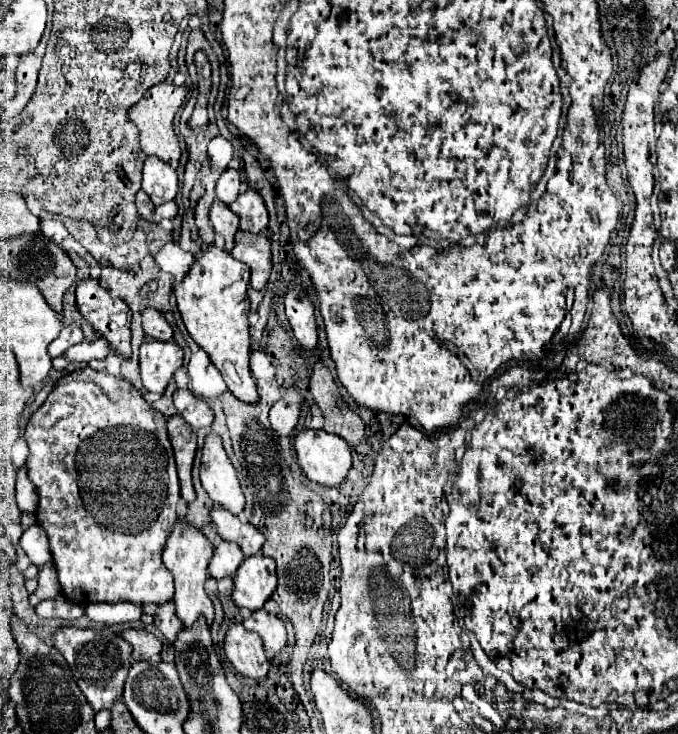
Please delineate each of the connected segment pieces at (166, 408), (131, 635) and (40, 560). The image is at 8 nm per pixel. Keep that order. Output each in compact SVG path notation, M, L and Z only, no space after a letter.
M172 381L172 383L166 387L164 395L162 395L156 403L152 403L152 407L158 409L166 419L170 419L170 417L176 413L176 407L174 407L174 403L172 403L172 393L174 393L174 391L176 391L176 383Z
M126 629L122 637L134 647L132 651L134 661L150 661L154 655L158 657L162 651L160 639L146 629Z
M36 523L22 533L20 547L26 551L26 555L30 557L30 561L36 567L42 567L44 563L48 563L52 559L50 549L48 549L48 537L46 537L44 529L40 529L40 525L36 525Z

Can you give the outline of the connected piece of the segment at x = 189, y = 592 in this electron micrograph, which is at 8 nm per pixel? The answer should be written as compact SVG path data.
M178 517L176 525L170 531L166 545L162 549L162 561L164 561L166 569L174 575L174 583L176 583L174 603L176 603L176 613L182 619L184 627L190 627L200 615L204 615L208 623L212 623L212 619L214 619L212 601L204 591L204 581L208 577L208 563L212 559L212 553L214 553L214 547L206 539L206 535L198 527L194 527L188 521Z

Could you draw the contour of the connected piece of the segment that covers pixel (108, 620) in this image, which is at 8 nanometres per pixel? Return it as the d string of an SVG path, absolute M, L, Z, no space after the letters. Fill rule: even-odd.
M120 601L116 605L92 603L92 605L86 605L86 615L96 623L106 623L106 625L130 623L140 619L142 605L128 605L128 601Z

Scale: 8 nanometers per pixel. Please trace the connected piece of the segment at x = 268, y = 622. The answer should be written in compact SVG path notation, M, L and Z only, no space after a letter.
M264 609L254 611L248 619L242 621L242 625L250 631L256 631L262 641L264 641L264 649L266 655L272 659L284 645L286 645L286 627L284 621L276 615L270 615Z

